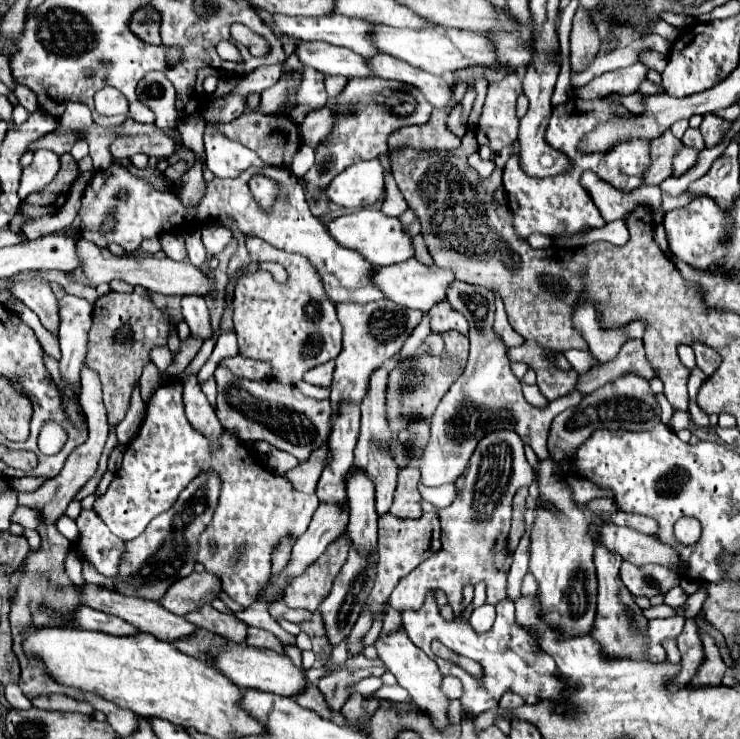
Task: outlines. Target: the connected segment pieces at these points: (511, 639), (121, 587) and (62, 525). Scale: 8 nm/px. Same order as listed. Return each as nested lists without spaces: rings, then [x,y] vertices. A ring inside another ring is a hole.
[[[427,593],[427,599],[419,611],[403,611],[403,629],[411,637],[413,645],[417,645],[421,651],[425,651],[437,663],[441,675],[453,675],[453,677],[461,679],[461,683],[463,683],[461,703],[463,703],[465,711],[471,713],[473,717],[497,707],[499,699],[507,691],[521,695],[529,705],[535,705],[541,701],[551,701],[551,703],[555,703],[555,707],[567,707],[567,701],[563,699],[565,683],[559,675],[555,661],[551,659],[551,655],[541,651],[537,641],[527,631],[523,631],[515,623],[513,601],[504,599],[499,601],[495,608],[495,625],[491,627],[491,631],[489,633],[475,633],[475,631],[471,631],[469,623],[463,623],[459,619],[453,619],[451,623],[447,623],[439,615],[439,609],[435,607],[435,603],[431,603],[431,593]],[[433,639],[439,639],[453,653],[459,653],[463,657],[469,657],[469,659],[481,663],[483,665],[481,681],[475,681],[467,671],[457,667],[455,663],[433,655],[431,647],[429,647]]]
[[[201,473],[197,479],[193,479],[193,483],[179,495],[169,511],[157,515],[139,537],[127,541],[113,589],[127,597],[159,601],[175,581],[193,573],[195,551],[199,547],[197,539],[211,521],[219,501],[219,491],[221,483],[213,473]]]
[[[61,517],[61,519],[57,521],[57,529],[59,529],[59,533],[61,533],[65,539],[69,539],[71,543],[79,539],[79,529],[77,529],[75,521],[71,521],[69,517]]]

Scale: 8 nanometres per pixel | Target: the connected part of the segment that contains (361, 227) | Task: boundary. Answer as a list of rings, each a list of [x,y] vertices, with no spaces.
[[[359,209],[351,215],[343,215],[335,221],[331,221],[327,227],[331,229],[331,235],[337,239],[337,243],[363,253],[365,259],[369,259],[377,267],[395,265],[395,263],[415,257],[413,239],[405,231],[403,223],[397,217],[389,217],[377,209]]]

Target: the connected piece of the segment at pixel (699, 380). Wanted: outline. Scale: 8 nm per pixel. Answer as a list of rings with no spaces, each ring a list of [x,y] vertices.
[[[693,367],[693,369],[691,369],[689,381],[687,381],[687,389],[689,389],[689,397],[691,397],[693,401],[697,399],[697,391],[699,391],[699,387],[703,385],[705,379],[707,379],[707,375],[705,375],[699,367]]]

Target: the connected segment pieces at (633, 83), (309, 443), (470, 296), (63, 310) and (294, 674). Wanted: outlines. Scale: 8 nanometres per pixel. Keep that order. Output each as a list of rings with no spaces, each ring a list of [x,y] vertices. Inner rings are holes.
[[[635,63],[625,69],[603,73],[601,77],[595,77],[585,87],[575,89],[573,93],[579,99],[597,99],[597,97],[603,97],[609,93],[631,95],[637,91],[637,87],[645,79],[645,75],[647,75],[647,67],[643,67],[643,63]]]
[[[221,365],[215,369],[215,383],[217,419],[227,431],[237,435],[241,441],[267,441],[271,447],[287,451],[299,461],[307,461],[311,451],[327,443],[331,433],[330,417],[333,413],[329,399],[317,401],[305,397],[295,385],[283,385],[275,379],[243,379]]]
[[[455,281],[447,289],[447,301],[455,311],[465,315],[465,319],[469,321],[471,349],[465,371],[451,385],[451,391],[447,391],[447,395],[441,399],[439,407],[431,415],[431,439],[423,451],[423,459],[419,461],[421,483],[425,487],[439,487],[443,483],[457,481],[463,475],[477,443],[483,439],[483,435],[495,429],[515,431],[523,439],[523,443],[535,451],[539,459],[545,459],[549,455],[547,435],[551,429],[551,421],[559,413],[563,413],[565,409],[573,407],[583,399],[583,395],[571,391],[565,397],[551,401],[543,409],[529,405],[521,393],[519,379],[509,369],[507,347],[493,329],[495,315],[493,293],[485,287]]]
[[[63,295],[57,301],[59,307],[59,343],[61,343],[61,361],[59,369],[63,379],[69,385],[79,383],[79,371],[87,357],[87,333],[91,327],[93,305],[85,299]]]
[[[225,645],[221,649],[215,649],[213,657],[215,657],[215,667],[223,675],[231,677],[231,681],[239,689],[257,689],[257,691],[275,693],[281,697],[297,697],[309,685],[309,681],[305,679],[303,667],[293,665],[293,661],[287,655],[279,655],[271,649],[249,647],[249,645]]]

